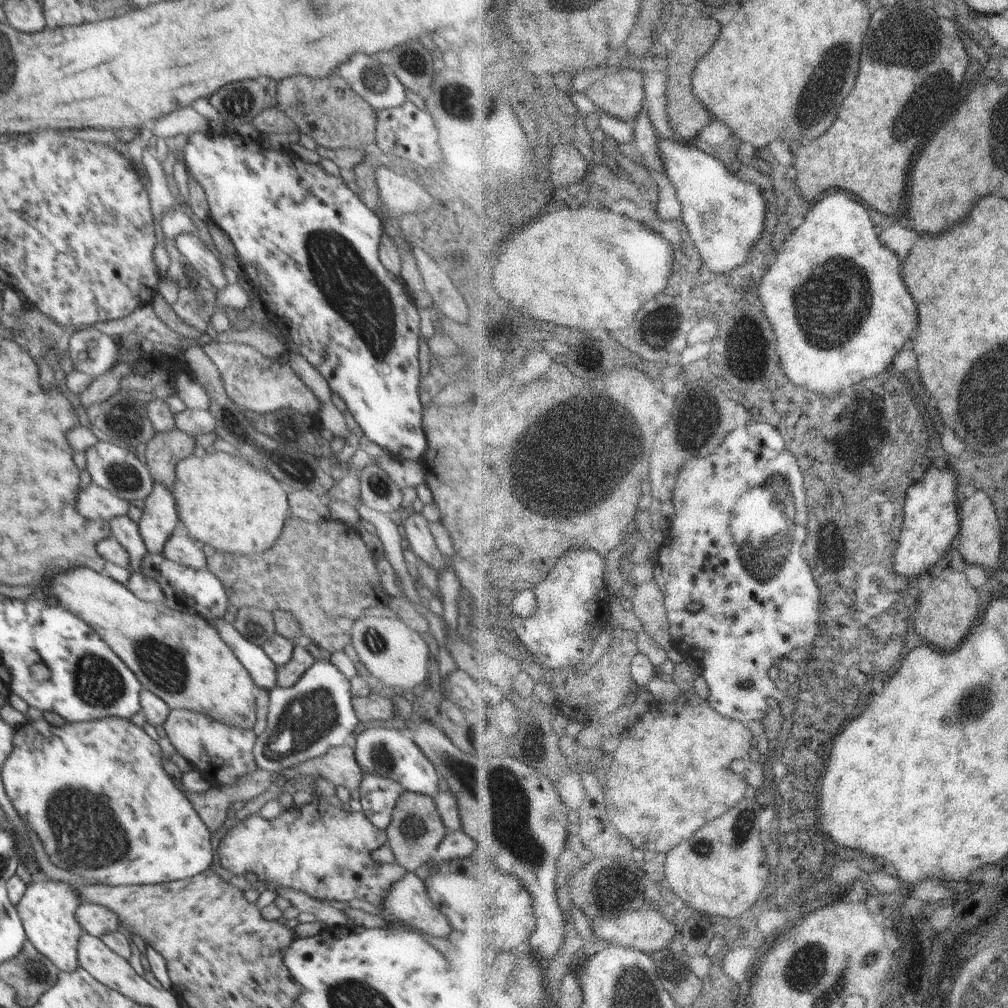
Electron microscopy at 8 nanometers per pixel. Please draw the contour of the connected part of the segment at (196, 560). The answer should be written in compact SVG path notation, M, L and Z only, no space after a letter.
M171 534L164 544L163 557L176 564L194 569L206 569L207 558L203 546L192 537Z

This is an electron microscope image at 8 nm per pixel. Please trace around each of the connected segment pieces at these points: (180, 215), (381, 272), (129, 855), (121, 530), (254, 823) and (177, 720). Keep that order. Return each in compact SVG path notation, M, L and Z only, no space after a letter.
M176 208L176 210L170 210L162 216L161 227L165 234L165 244L170 259L167 277L180 280L183 276L180 261L181 254L175 247L174 238L181 233L197 233L196 225L185 212Z
M195 132L187 136L188 142L183 150L183 162L185 162L187 171L202 186L210 208L210 217L228 234L234 244L236 254L238 254L236 260L257 289L259 297L267 307L268 315L296 345L302 358L306 358L324 376L331 392L340 398L343 407L347 407L352 412L352 416L368 439L376 442L384 451L394 456L398 455L411 461L420 460L427 450L427 436L423 427L424 407L418 397L420 387L424 384L420 378L418 360L421 318L416 305L412 298L409 298L407 289L404 287L406 282L388 272L380 262L378 247L384 231L379 216L360 200L358 194L348 187L347 182L341 176L328 174L320 164L303 160L290 149L265 148L250 138L242 138L238 134L229 132L220 135L207 133Z
M103 718L91 723L72 724L66 723L63 727L48 723L30 721L28 724L17 729L12 742L12 752L2 766L2 782L5 792L14 805L24 824L34 831L38 836L40 844L48 855L50 862L57 868L76 872L78 868L98 868L96 872L96 882L107 884L108 886L128 886L128 885L153 885L158 883L172 882L192 878L204 871L208 871L214 852L212 852L212 835L210 830L204 826L204 821L196 812L188 796L184 796L182 790L172 782L164 768L162 768L162 758L164 751L160 748L158 741L152 739L144 728L138 727L132 721L124 718Z
M122 515L108 520L111 524L111 536L120 542L120 546L128 552L130 556L130 568L140 573L142 568L142 558L147 554L147 548L142 542L142 537L138 530L138 524L129 516Z
M314 793L312 802L282 811L274 820L265 820L257 815L238 822L220 842L220 864L234 874L254 872L258 880L266 882L267 888L272 891L293 888L321 901L350 902L354 898L360 898L375 905L382 905L392 884L407 873L397 863L382 864L372 859L372 852L386 844L387 833L374 828L362 811L348 812L342 807L329 804L324 797Z
M169 709L163 727L178 754L211 782L214 788L234 784L244 774L258 770L254 760L257 734L253 729L229 727L210 716L188 709Z

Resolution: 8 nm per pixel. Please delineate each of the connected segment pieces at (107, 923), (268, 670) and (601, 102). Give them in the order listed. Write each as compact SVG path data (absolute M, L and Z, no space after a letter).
M82 903L76 910L76 920L83 930L96 938L118 930L119 917L116 912L94 903Z
M224 618L210 621L212 626L220 632L220 638L230 646L236 658L247 668L258 689L270 692L276 688L276 667L277 665L266 656L262 647L250 643Z
M640 67L636 69L615 69L606 78L599 80L592 88L589 88L586 94L596 107L604 108L606 112L622 121L636 121L640 112L648 109L645 73Z

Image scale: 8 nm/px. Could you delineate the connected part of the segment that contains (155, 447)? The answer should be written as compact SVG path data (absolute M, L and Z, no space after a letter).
M176 427L166 432L155 432L147 442L146 462L154 482L166 486L172 492L176 482L176 464L189 456L195 447L195 437L180 432Z

